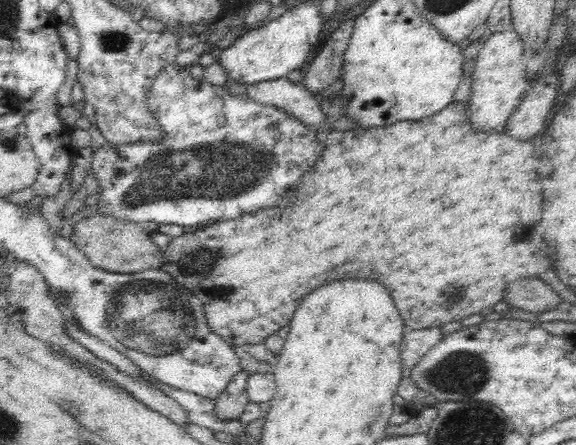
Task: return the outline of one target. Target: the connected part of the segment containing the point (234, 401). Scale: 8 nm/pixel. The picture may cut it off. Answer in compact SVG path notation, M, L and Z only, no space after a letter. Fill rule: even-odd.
M241 370L231 379L225 392L215 399L215 415L219 419L229 420L240 418L245 410L249 398L246 392L247 378L249 373L246 370Z

